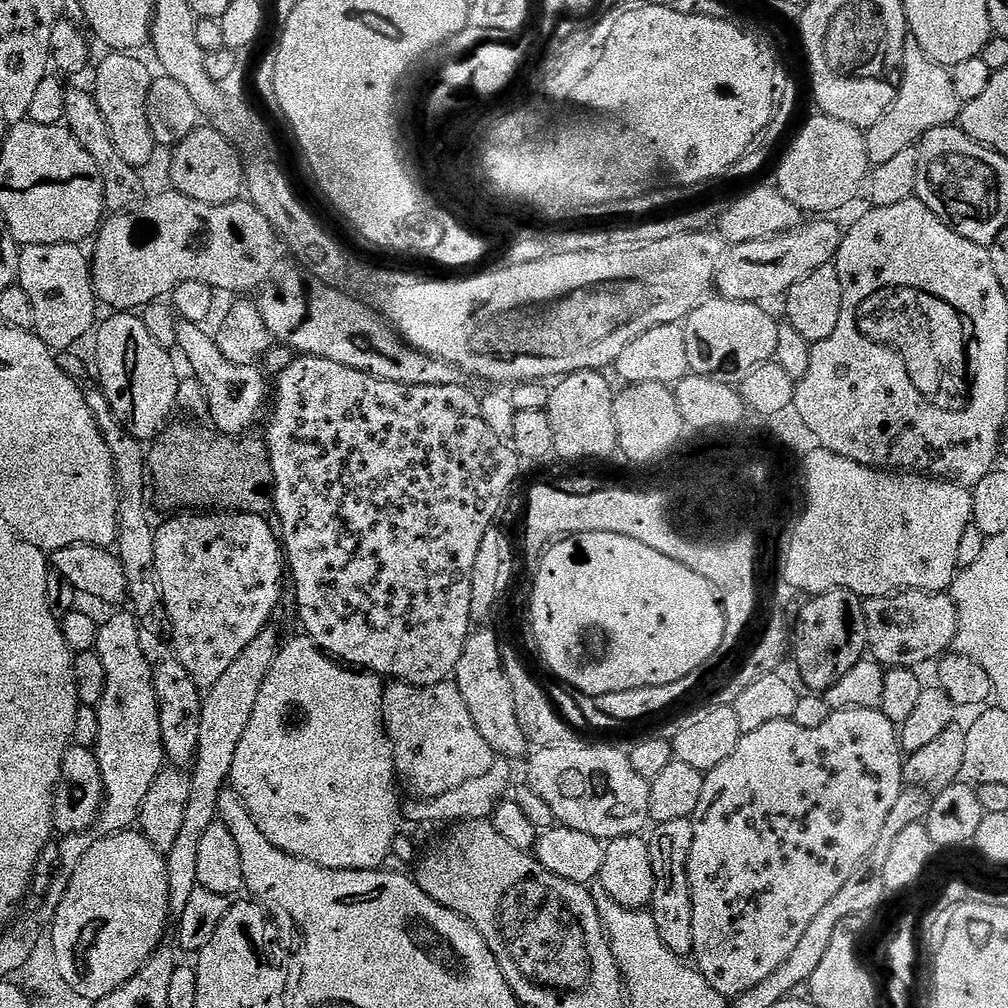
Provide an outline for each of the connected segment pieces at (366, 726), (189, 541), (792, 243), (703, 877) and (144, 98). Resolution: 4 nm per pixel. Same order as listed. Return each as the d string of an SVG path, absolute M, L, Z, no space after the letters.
M300 634L297 640L292 640L281 647L280 653L274 658L274 666L270 666L270 674L266 674L266 682L262 682L262 690L258 690L258 702L254 702L254 714L250 714L249 726L242 735L242 740L238 743L238 750L235 751L233 770L231 774L230 784L239 794L240 800L246 806L246 810L252 815L253 822L258 826L258 830L262 830L262 834L266 834L266 838L270 838L270 842L278 850L287 852L289 856L297 856L303 860L314 862L323 868L334 868L336 870L366 870L367 868L384 868L389 857L392 855L392 842L398 835L396 828L396 819L399 821L402 816L402 808L398 803L396 805L396 784L398 785L398 777L396 775L396 761L392 759L392 743L388 741L388 733L384 730L384 715L382 714L382 698L386 684L381 677L363 670L349 670L347 667L341 666L335 659L329 658L325 653L316 647L316 643L308 639L307 635Z
M233 512L231 514L176 514L168 518L168 521L161 528L159 525L155 529L154 566L158 566L158 582L160 583L162 608L163 611L168 611L168 620L172 623L170 643L172 649L176 651L178 662L182 662L182 666L186 666L190 678L194 678L196 685L202 690L212 688L214 682L218 682L218 678L222 678L222 674L226 674L226 669L234 663L234 658L238 658L238 654L242 654L242 650L246 650L246 646L250 646L250 642L254 642L254 638L258 638L258 634L263 628L267 628L273 623L272 615L275 614L276 607L280 604L280 595L284 592L284 580L286 584L286 557L273 525L271 528L267 524L268 522L265 517L252 516L248 512Z
M832 218L809 220L812 221L808 225L797 226L792 232L731 245L716 267L715 291L725 300L768 302L764 300L783 297L798 281L806 278L806 274L814 274L814 270L832 264L840 248L842 228Z
M842 708L829 711L826 722L822 726L814 726L814 730L806 730L806 726L798 726L792 720L766 722L759 730L745 732L741 735L738 746L734 746L734 754L722 762L715 770L707 773L702 786L702 798L698 798L698 810L692 815L694 842L688 855L688 881L694 906L694 946L692 956L695 967L718 990L718 994L729 998L741 996L746 990L758 986L762 978L770 974L790 958L790 953L798 946L802 934L806 934L806 926L818 915L818 910L842 890L842 886L850 879L854 866L870 854L874 842L878 842L878 834L894 802L898 802L898 794L906 786L904 778L904 761L900 747L897 725L886 718L879 708Z
M118 51L108 54L96 72L94 95L96 104L102 110L102 118L106 118L106 126L110 126L110 138L114 138L118 154L122 154L130 166L143 169L144 164L150 163L152 155L158 151L148 121L148 91L154 76L148 73L147 66L136 56L139 55Z

